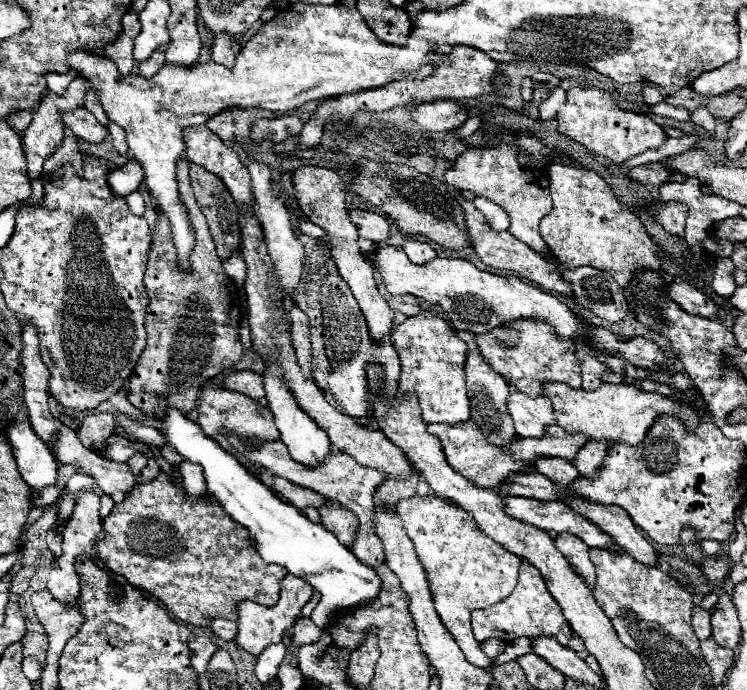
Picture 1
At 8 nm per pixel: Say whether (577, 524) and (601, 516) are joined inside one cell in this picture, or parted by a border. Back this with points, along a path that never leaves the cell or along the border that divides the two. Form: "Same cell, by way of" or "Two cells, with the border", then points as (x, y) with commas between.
Two cells, with the border (566, 501), (575, 511), (580, 512), (590, 522), (595, 523), (597, 527), (608, 533), (615, 540), (615, 543), (620, 545), (621, 551)

